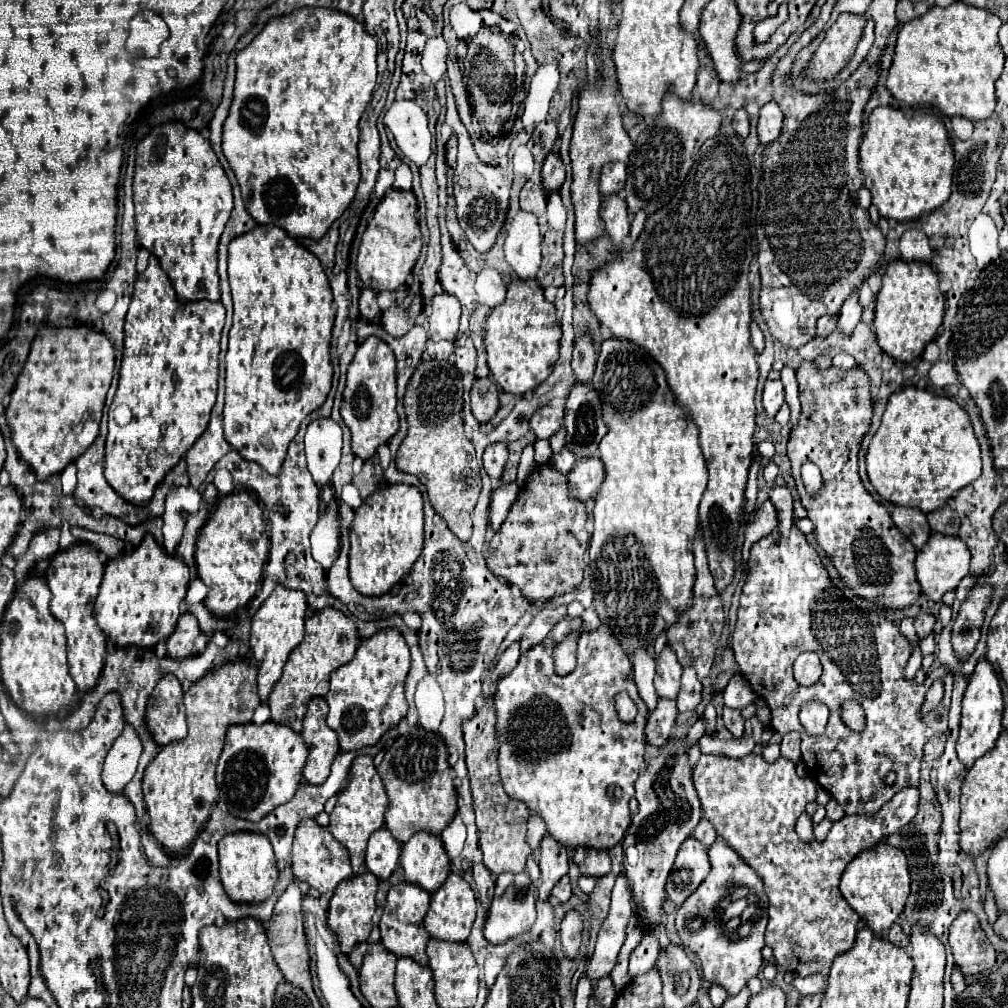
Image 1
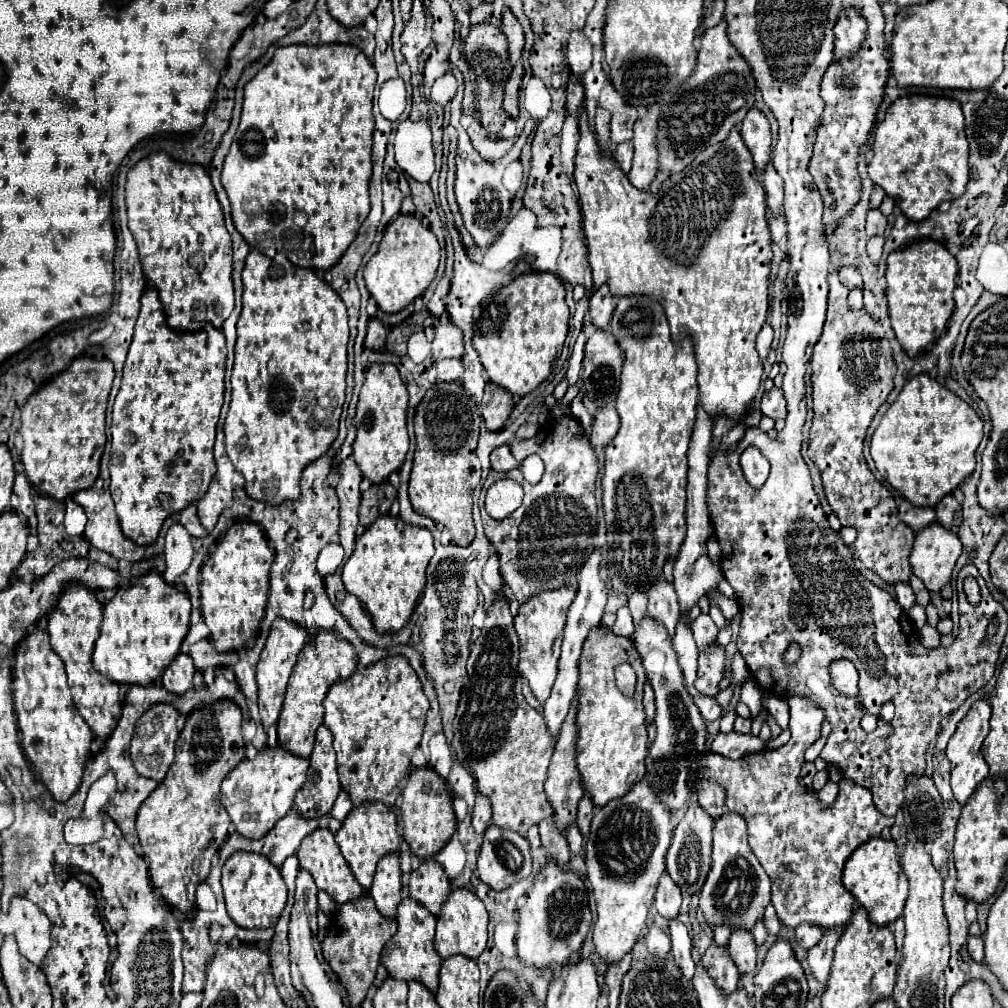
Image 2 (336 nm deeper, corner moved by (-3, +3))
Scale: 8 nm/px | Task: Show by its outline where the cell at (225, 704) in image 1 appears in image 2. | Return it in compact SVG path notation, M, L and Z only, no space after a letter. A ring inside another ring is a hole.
M217 701L187 715L175 745L175 763L137 811L137 835L147 857L149 877L167 905L193 913L195 889L207 879L211 861L229 837L231 819L221 805L221 781L245 757L241 709L231 701Z

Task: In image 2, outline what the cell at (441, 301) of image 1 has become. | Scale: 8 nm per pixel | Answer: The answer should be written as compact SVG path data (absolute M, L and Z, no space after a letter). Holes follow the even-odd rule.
M443 321L435 327L433 339L433 359L461 359L463 355L463 335L451 321Z

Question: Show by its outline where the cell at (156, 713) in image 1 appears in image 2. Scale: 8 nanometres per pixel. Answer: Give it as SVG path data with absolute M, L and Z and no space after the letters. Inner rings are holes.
M157 703L153 705L139 721L135 727L135 735L131 741L131 759L139 775L145 775L155 781L163 781L167 769L173 765L175 759L175 741L179 737L179 713L173 705Z

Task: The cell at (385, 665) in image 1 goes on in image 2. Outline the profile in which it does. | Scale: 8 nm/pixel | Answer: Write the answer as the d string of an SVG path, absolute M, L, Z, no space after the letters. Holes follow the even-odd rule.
M387 657L371 667L357 667L357 671L347 679L333 685L323 701L325 725L333 733L333 749L337 753L337 775L343 791L349 793L355 807L363 803L383 803L389 809L401 793L401 781L407 779L413 751L419 747L425 717L429 711L429 701L421 689L419 677L405 657Z

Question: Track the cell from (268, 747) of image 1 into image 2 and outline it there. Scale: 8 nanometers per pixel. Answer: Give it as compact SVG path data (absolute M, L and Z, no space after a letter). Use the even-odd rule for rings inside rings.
M267 747L263 753L257 753L253 761L243 759L229 777L221 783L221 803L225 805L237 833L247 839L265 837L273 825L293 807L297 791L305 785L309 763L307 759L297 759L281 747Z

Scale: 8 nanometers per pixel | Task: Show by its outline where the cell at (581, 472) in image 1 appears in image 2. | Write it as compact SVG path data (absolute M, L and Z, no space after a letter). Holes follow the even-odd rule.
M607 405L601 407L595 413L595 421L593 421L593 433L591 433L591 445L599 451L603 449L615 435L619 429L619 413L615 409L615 405Z

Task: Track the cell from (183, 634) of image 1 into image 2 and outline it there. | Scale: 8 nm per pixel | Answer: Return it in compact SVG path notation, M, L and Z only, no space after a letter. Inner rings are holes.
M179 653L163 673L163 687L173 695L183 695L193 685L193 661L189 655Z

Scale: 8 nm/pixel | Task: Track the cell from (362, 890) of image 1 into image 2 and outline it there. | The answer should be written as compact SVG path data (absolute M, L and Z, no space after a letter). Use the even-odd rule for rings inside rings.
M363 895L361 899L339 905L335 923L323 941L323 957L333 969L333 973L337 975L339 983L347 989L351 1007L359 1007L367 997L373 985L373 979L377 975L381 949L393 937L395 931L397 931L395 921L381 917L381 913L375 907L375 901L369 895Z

